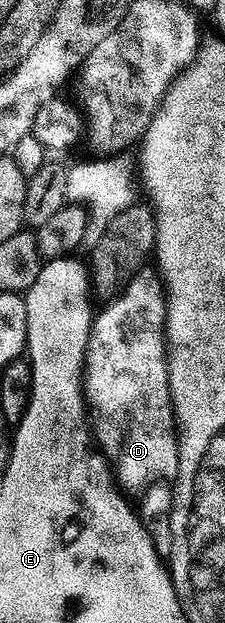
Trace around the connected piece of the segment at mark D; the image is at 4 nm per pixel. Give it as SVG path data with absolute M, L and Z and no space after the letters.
M145 268L139 270L130 280L128 287L116 298L107 303L104 311L97 313L92 319L92 331L86 344L84 353L84 369L82 371L82 393L90 411L90 429L94 435L95 445L101 454L108 459L121 491L129 495L143 495L156 483L167 483L175 479L178 472L178 443L176 442L176 417L172 411L172 397L170 396L170 384L168 383L168 352L164 345L164 285L160 281L160 275L155 269Z

